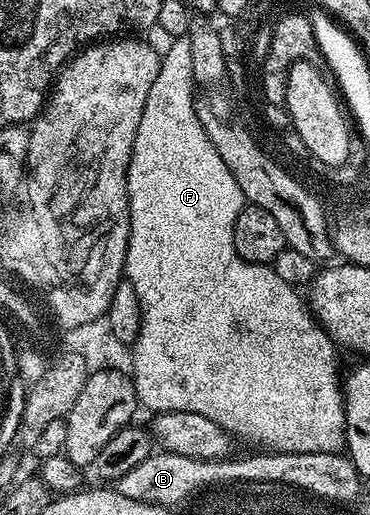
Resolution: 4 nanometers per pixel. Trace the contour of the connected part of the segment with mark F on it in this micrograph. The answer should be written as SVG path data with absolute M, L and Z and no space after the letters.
M176 40L168 53L160 58L156 80L152 80L152 88L148 91L148 100L144 104L144 116L140 116L140 128L136 128L134 151L130 157L128 168L128 196L130 197L130 235L126 249L124 278L136 288L136 296L142 309L142 327L135 340L132 353L134 365L132 377L136 396L143 407L150 412L163 410L179 410L180 412L200 412L200 416L208 416L220 424L235 439L243 438L246 442L255 442L256 447L267 451L284 453L339 453L346 444L346 399L344 382L338 378L338 354L336 343L321 326L318 319L310 313L307 303L297 294L293 285L280 280L273 265L260 262L246 262L236 252L234 243L234 225L236 216L240 216L244 199L240 192L240 184L232 180L232 172L228 172L228 164L220 160L220 152L216 152L213 140L210 139L207 127L198 118L196 109L196 87L192 72L192 48L186 40Z

